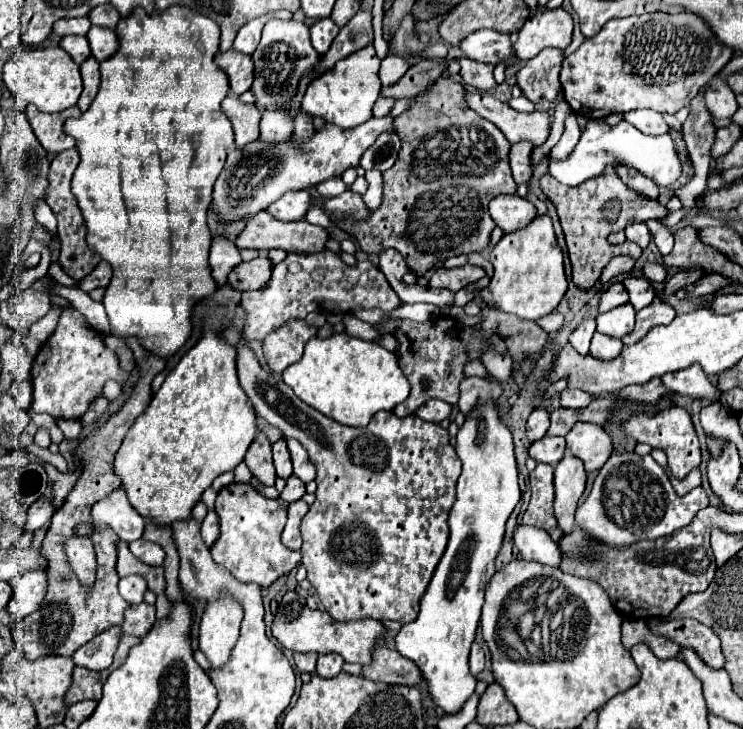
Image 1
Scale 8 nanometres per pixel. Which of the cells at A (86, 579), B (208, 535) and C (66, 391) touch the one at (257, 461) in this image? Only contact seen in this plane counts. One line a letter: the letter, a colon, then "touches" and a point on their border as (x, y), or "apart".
A: apart
B: apart
C: apart

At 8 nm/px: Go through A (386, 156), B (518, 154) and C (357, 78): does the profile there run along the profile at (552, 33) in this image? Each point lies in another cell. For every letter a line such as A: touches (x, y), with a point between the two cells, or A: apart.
A: apart
B: apart
C: apart

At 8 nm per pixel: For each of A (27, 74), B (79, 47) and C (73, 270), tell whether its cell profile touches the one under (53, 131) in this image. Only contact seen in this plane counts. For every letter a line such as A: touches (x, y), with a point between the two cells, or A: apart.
A: touches (49, 112)
B: apart
C: touches (65, 149)

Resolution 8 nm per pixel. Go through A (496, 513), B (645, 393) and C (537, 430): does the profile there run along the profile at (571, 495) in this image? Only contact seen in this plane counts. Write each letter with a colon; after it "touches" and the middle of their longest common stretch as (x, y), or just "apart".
A: apart
B: apart
C: apart

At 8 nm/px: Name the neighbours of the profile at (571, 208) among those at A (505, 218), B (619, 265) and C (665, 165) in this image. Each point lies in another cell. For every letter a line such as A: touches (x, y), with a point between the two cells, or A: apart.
A: apart
B: touches (614, 257)
C: touches (583, 181)

